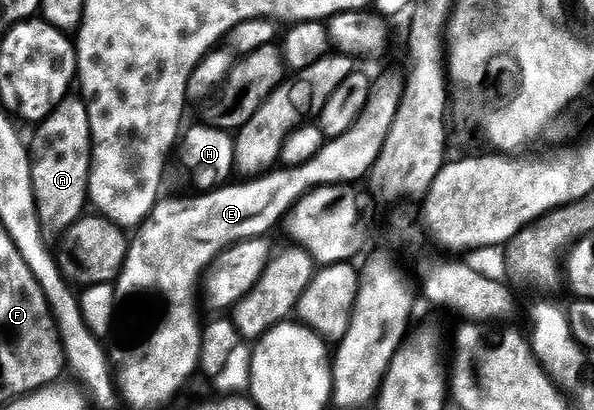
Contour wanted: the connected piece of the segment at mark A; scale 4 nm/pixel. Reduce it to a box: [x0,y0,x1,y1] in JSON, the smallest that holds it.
[30,97,92,237]

